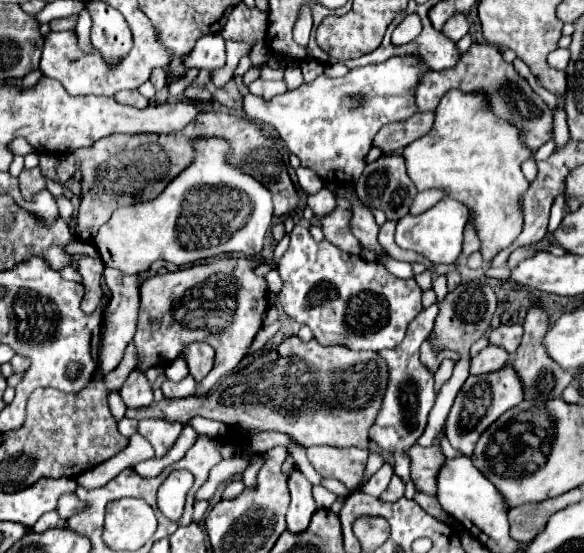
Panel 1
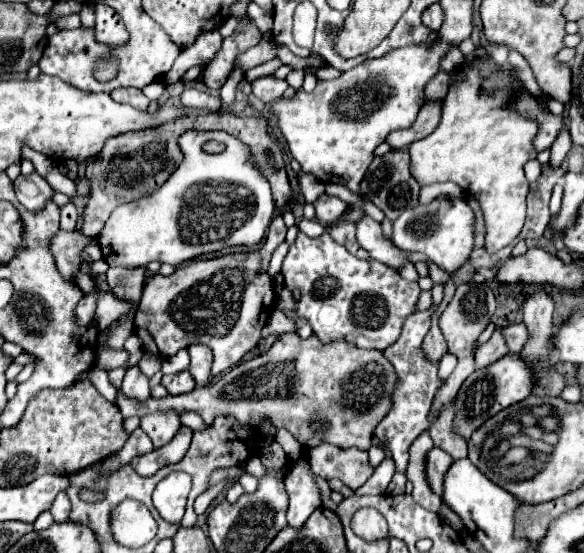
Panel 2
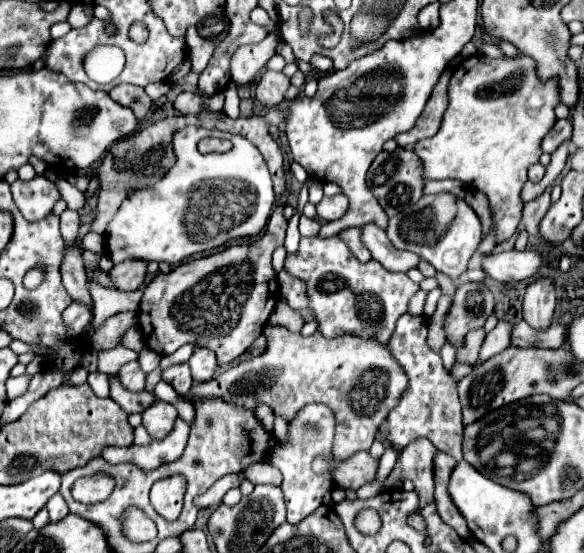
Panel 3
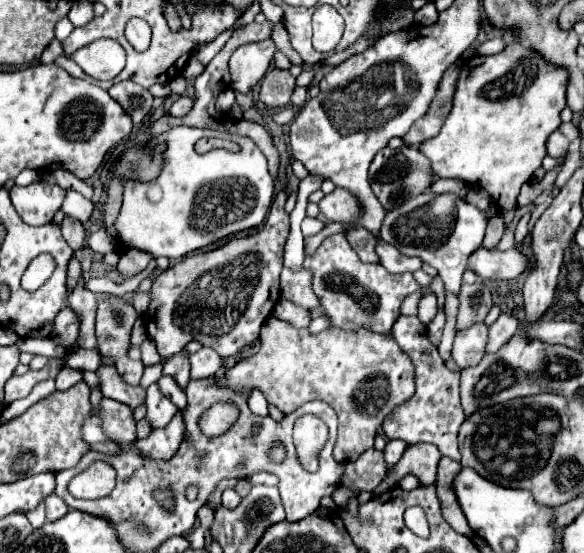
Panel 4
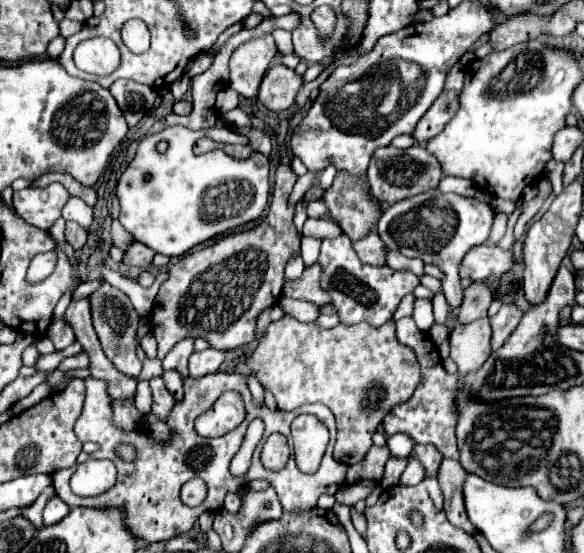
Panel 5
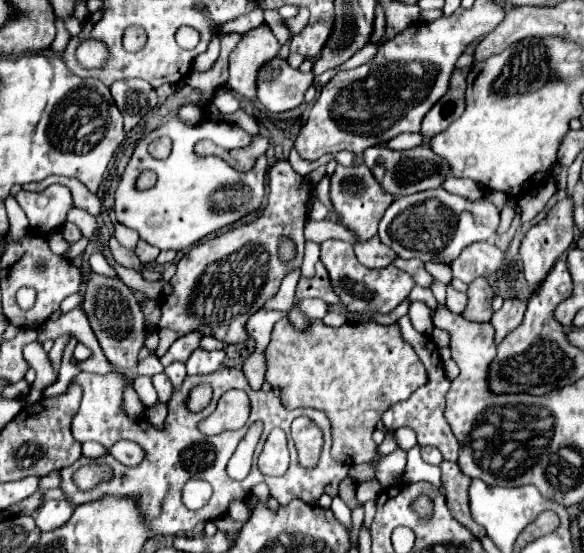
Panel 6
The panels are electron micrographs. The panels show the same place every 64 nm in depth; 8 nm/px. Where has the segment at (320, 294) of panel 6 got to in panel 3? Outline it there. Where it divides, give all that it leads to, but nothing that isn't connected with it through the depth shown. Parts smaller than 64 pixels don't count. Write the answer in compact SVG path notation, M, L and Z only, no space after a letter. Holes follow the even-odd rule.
M280 272L278 284L280 284L280 294L288 300L290 308L304 310L308 306L308 298L304 294L304 284L300 284L300 280L288 276L288 272Z

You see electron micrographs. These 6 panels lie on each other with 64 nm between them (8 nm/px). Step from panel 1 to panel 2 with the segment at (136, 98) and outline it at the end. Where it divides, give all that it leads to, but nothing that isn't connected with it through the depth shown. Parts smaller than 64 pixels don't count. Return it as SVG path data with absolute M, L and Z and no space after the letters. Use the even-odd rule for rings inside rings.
M118 88L116 92L112 92L112 98L116 102L124 102L124 104L132 104L134 108L146 110L150 100L142 94L142 90L134 90L134 88Z

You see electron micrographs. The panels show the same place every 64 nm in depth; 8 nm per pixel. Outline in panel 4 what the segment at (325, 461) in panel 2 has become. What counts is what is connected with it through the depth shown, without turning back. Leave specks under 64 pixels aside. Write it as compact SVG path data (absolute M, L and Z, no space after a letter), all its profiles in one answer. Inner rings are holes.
M370 448L360 454L358 460L344 464L344 474L340 476L340 484L350 488L352 492L374 490L386 474L384 454Z

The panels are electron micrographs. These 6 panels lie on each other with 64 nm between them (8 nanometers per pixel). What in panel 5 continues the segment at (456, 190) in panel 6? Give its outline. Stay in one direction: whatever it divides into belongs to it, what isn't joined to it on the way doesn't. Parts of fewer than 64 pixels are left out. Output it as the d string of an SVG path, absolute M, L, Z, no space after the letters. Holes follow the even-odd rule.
M442 178L438 188L440 192L454 192L454 194L460 194L460 196L474 196L476 194L476 188L470 180L464 180L464 178Z

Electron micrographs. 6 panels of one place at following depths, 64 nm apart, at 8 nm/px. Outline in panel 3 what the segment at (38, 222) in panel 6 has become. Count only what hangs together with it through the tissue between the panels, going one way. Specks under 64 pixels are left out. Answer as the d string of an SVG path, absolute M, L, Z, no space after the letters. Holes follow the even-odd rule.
M34 176L28 182L18 178L12 184L12 196L14 196L16 206L26 216L26 220L36 222L36 220L42 220L44 216L48 216L52 212L54 204L60 198L60 192L44 176Z

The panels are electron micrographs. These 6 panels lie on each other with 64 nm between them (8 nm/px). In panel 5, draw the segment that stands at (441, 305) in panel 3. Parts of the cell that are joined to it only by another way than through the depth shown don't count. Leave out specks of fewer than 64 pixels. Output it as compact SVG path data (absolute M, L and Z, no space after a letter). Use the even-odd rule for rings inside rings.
M434 322L432 328L430 328L430 332L428 332L428 336L430 336L430 340L432 340L436 346L440 346L440 344L446 340L446 326Z

